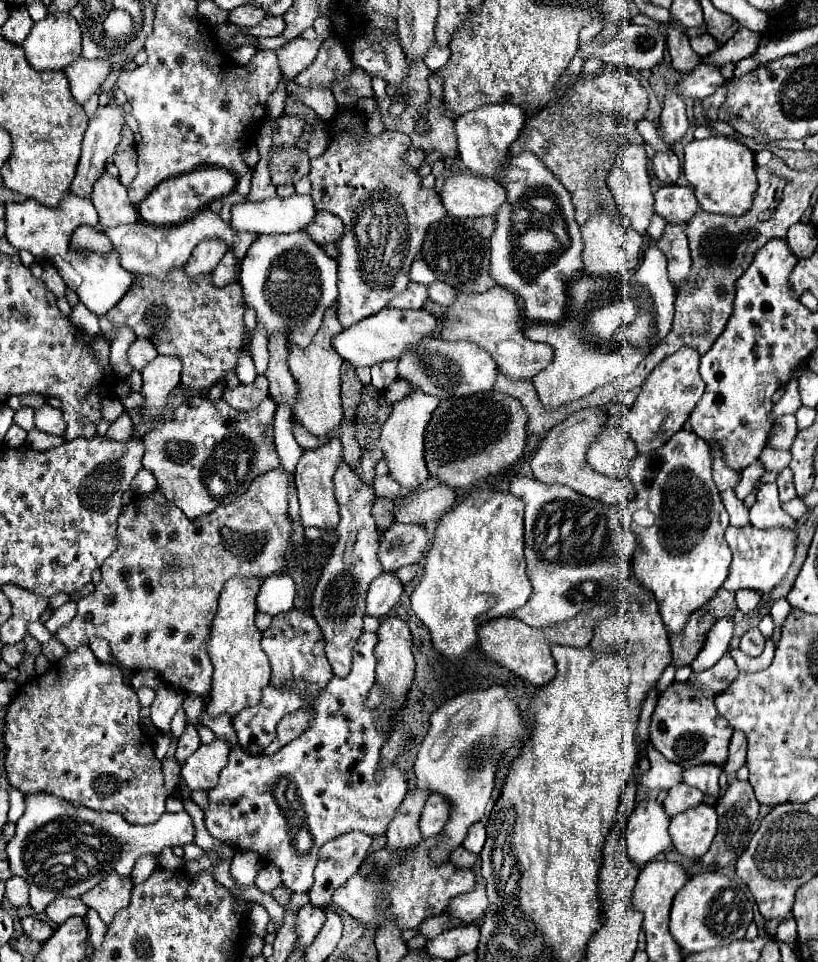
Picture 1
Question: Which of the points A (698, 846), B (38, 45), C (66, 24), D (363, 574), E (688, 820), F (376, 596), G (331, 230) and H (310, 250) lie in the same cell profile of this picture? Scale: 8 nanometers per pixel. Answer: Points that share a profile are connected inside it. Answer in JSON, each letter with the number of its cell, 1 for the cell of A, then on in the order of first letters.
{"A":1,"B":2,"C":2,"D":3,"E":1,"F":4,"G":5,"H":6}

